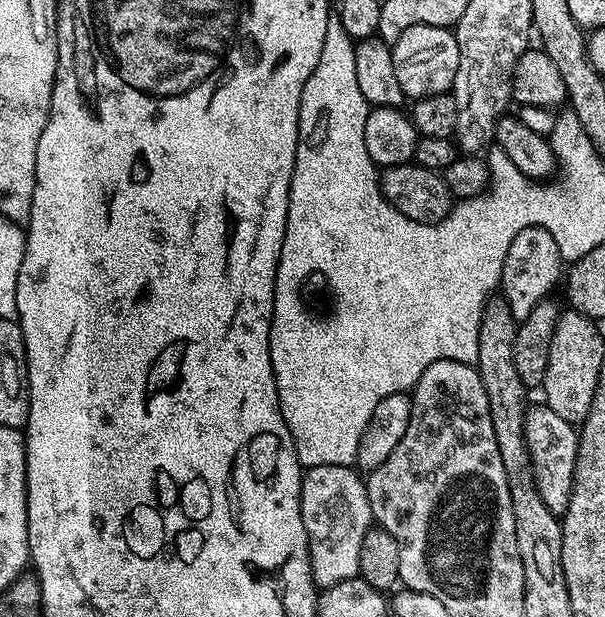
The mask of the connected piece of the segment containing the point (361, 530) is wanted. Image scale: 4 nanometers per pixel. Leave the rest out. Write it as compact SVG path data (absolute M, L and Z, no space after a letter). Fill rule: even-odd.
M348 465L309 467L302 474L300 511L310 540L310 573L315 586L353 582L359 576L364 535L372 527L365 480Z

